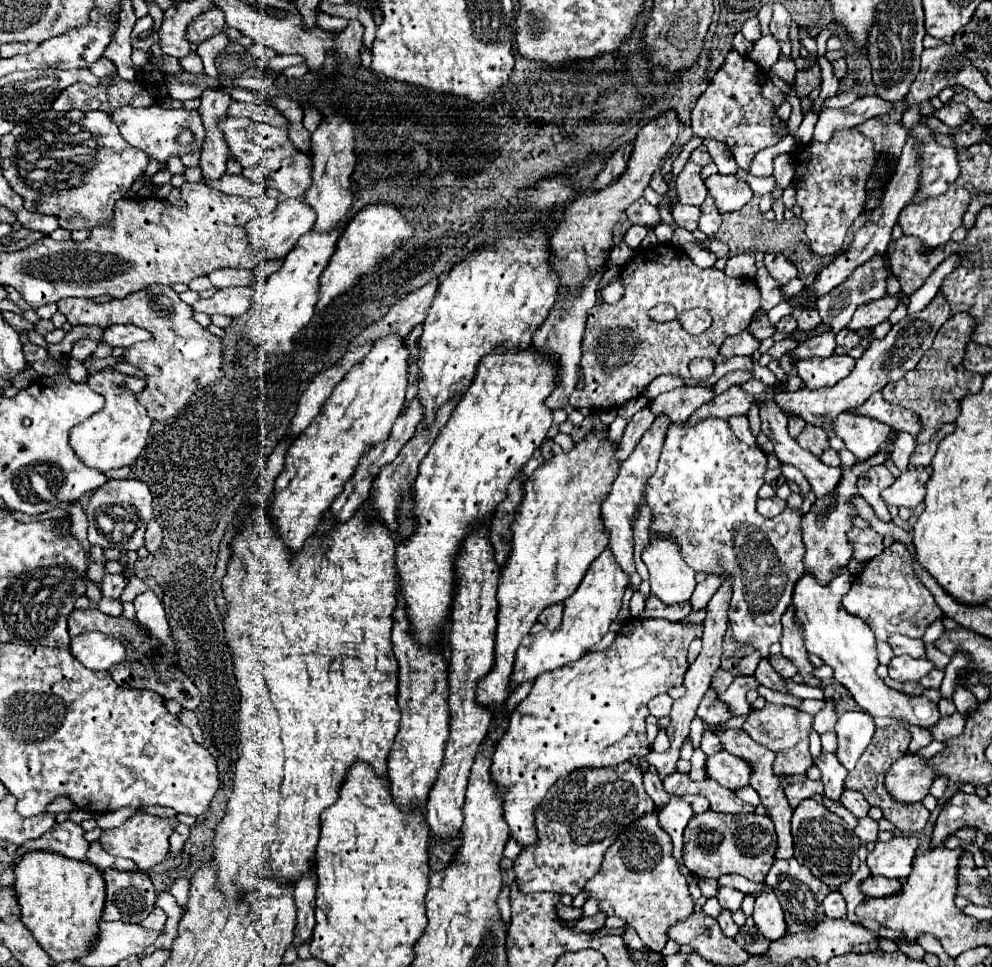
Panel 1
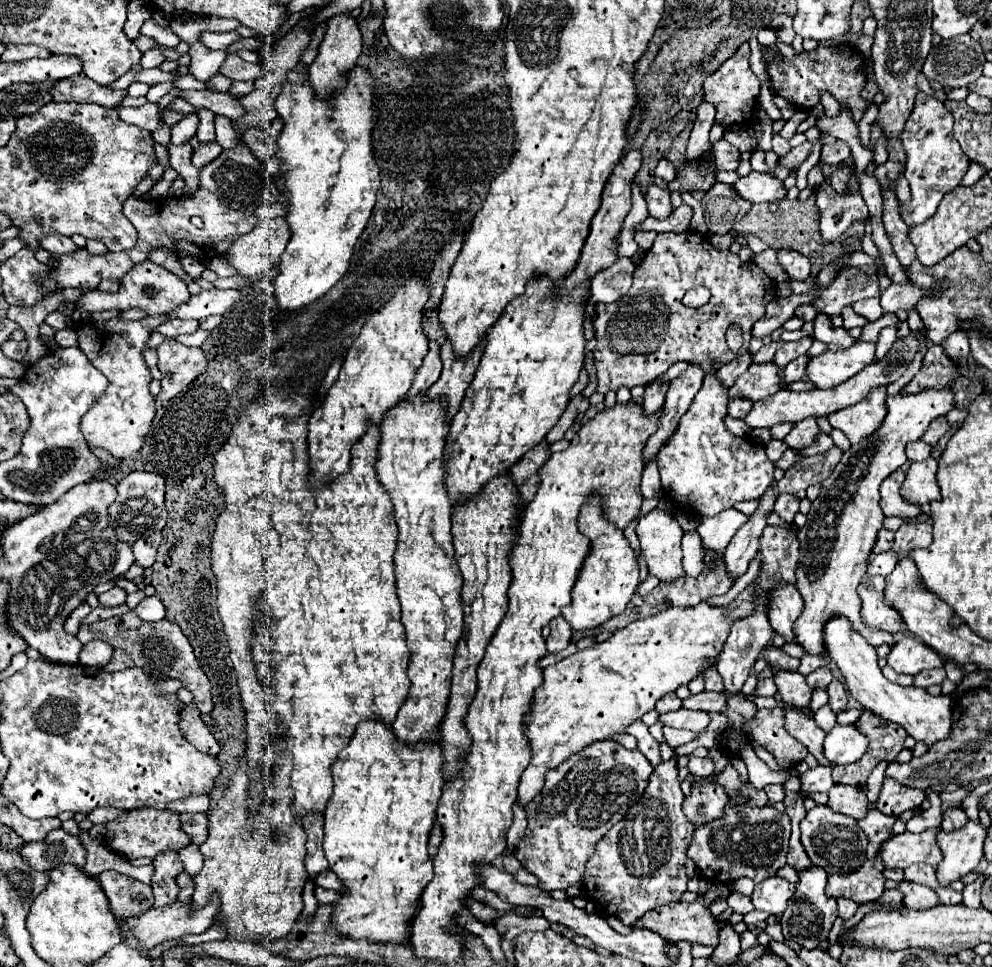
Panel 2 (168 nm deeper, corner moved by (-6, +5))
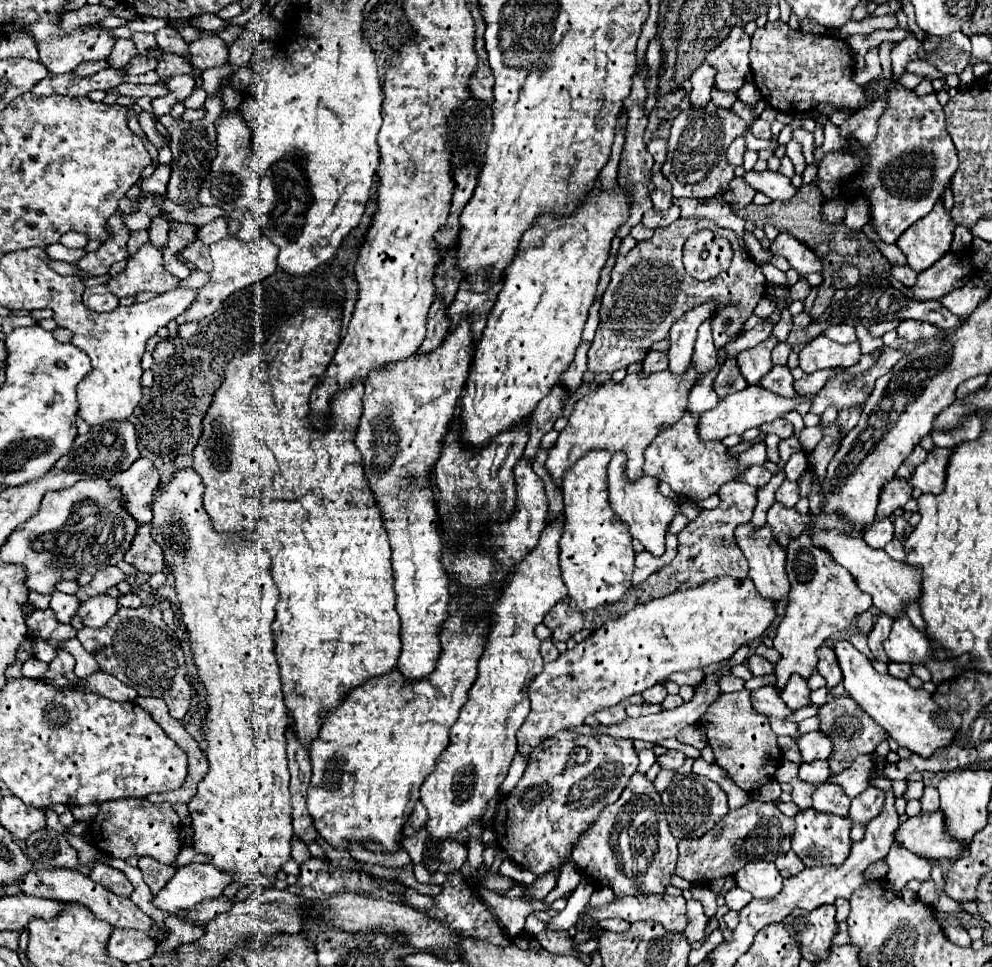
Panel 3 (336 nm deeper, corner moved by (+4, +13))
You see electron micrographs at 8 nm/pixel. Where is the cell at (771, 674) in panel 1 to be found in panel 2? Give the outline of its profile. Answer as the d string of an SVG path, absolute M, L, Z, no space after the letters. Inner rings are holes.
M783 670L775 676L775 684L777 684L777 690L779 690L783 702L793 704L795 708L807 708L809 706L813 690L807 686L805 676L801 676L799 672Z

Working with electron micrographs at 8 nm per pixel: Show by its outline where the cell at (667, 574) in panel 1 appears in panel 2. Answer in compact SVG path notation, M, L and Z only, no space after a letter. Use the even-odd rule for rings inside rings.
M653 508L649 514L639 516L635 534L653 576L661 582L685 576L681 566L683 530L671 514L661 508Z

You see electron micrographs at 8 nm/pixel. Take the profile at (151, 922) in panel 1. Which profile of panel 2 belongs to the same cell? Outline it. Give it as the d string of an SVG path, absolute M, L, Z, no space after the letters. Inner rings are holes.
M165 852L153 858L153 868L155 874L151 878L151 888L155 896L155 908L163 908L171 904L179 894L175 878L183 872L183 864L177 852Z

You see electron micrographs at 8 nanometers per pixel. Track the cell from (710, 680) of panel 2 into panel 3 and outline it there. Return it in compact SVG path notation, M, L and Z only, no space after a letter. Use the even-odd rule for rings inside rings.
M697 668L697 670L689 670L689 672L677 672L669 680L677 682L677 684L689 684L689 686L693 686L693 684L699 684L703 678L705 678L703 670Z

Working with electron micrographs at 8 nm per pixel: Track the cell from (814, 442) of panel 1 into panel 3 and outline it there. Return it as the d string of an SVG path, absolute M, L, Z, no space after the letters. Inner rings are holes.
M781 418L781 420L773 420L773 424L763 424L759 430L767 432L767 434L777 434L779 438L789 438L793 434L793 424L787 422L785 418Z

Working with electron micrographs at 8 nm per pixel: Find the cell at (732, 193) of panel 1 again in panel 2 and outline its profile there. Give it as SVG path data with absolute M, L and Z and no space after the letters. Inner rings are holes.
M751 172L745 178L739 178L733 188L737 194L749 202L779 202L787 196L787 188L783 186L781 180L777 180L771 174L761 174L761 172Z

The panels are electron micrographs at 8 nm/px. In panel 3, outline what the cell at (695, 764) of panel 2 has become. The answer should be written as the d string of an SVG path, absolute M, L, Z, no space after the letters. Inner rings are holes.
M669 750L667 754L659 756L657 760L659 760L661 768L667 768L667 770L679 770L679 768L685 764L687 756L685 756L683 752L679 752L679 750Z

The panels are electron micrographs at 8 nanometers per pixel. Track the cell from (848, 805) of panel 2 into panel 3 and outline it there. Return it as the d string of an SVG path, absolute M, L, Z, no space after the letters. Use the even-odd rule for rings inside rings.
M823 782L813 792L813 808L821 810L821 812L849 816L849 804L851 804L851 798L837 784Z

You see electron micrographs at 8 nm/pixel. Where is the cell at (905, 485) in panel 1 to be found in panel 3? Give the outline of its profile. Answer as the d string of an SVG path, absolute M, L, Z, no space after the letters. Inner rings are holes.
M947 448L929 450L927 460L915 468L911 476L911 486L919 488L923 494L939 494L945 482L945 464Z

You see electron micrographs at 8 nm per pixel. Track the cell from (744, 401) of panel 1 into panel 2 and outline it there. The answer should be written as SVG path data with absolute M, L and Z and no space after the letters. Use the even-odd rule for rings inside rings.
M775 362L751 364L749 370L729 388L729 396L745 396L755 402L779 392L781 384L781 368Z

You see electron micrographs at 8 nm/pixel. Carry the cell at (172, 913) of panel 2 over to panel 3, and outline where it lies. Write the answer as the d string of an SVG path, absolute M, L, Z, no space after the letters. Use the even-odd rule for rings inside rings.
M189 864L175 872L165 888L153 896L151 904L165 914L179 916L205 900L221 896L227 884L229 876L225 876L225 872L217 872L211 864Z

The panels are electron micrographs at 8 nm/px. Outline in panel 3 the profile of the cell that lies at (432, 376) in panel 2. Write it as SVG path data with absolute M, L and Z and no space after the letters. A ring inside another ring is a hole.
M437 298L431 304L431 308L429 308L429 316L427 316L427 336L425 336L419 352L421 354L429 354L433 348L437 348L441 344L441 340L445 338L447 328L449 328L449 322L447 322L447 314L445 314L443 302Z

